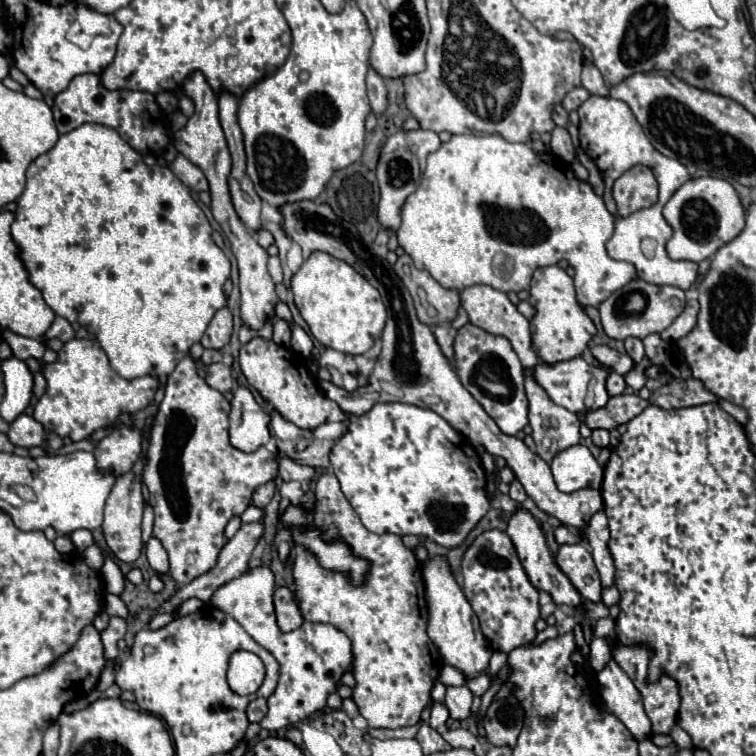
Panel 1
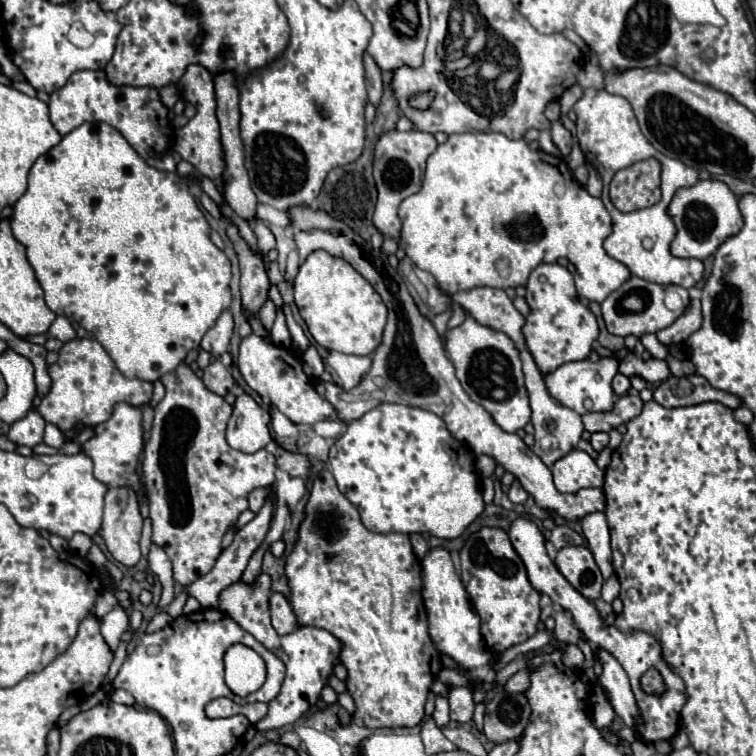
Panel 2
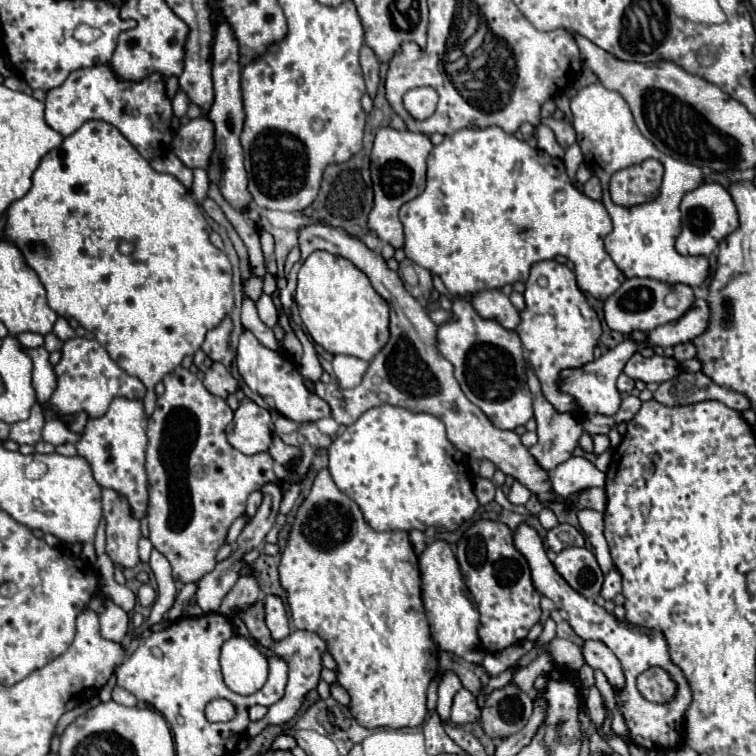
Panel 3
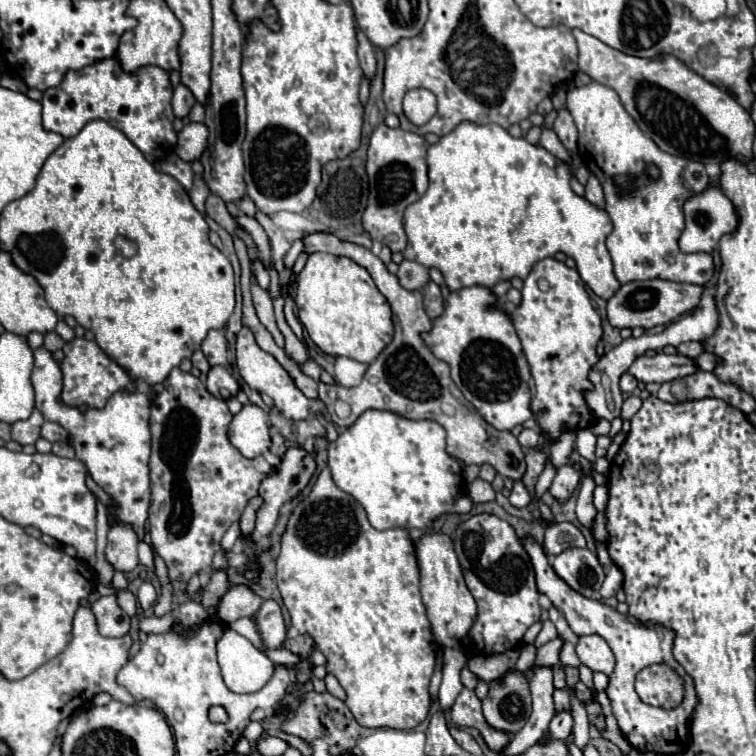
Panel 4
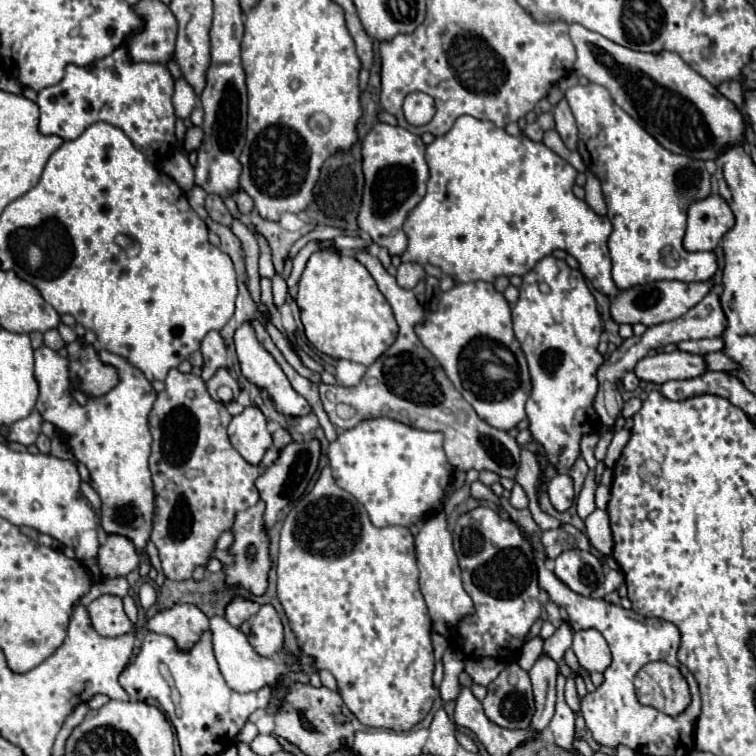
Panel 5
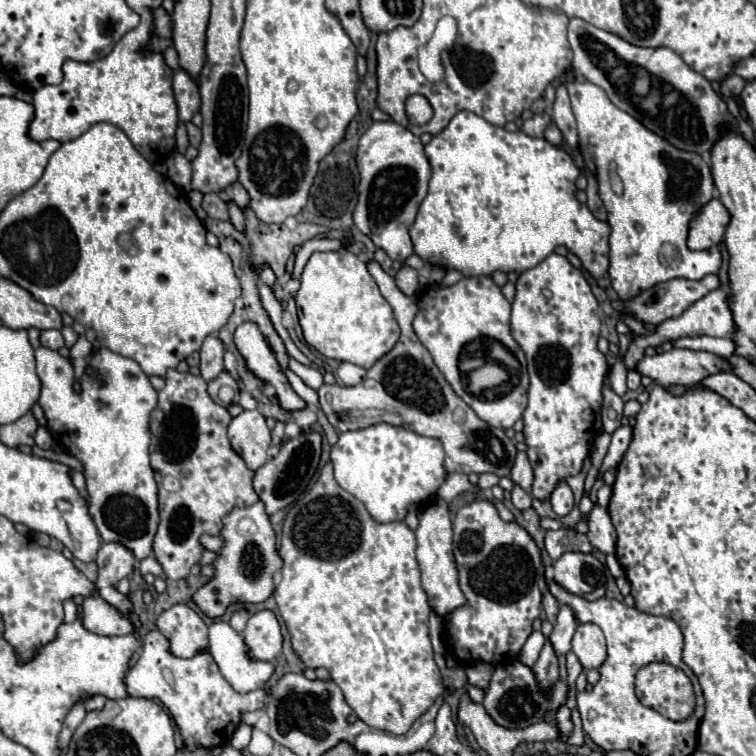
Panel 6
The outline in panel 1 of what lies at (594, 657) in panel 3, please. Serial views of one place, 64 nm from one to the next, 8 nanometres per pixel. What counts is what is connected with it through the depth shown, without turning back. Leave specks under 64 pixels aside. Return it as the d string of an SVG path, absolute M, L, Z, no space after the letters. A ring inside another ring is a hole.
M610 660L602 672L598 672L598 690L606 708L620 718L620 722L632 732L636 740L650 738L650 720L646 716L642 696L636 690L628 674Z

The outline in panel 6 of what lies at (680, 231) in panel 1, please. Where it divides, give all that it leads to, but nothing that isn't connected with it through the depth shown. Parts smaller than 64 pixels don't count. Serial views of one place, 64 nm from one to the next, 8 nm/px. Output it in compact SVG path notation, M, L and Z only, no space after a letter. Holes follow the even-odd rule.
M712 198L690 220L688 248L708 250L712 246L718 246L724 238L728 222L730 222L730 212L724 208L724 204L718 198Z

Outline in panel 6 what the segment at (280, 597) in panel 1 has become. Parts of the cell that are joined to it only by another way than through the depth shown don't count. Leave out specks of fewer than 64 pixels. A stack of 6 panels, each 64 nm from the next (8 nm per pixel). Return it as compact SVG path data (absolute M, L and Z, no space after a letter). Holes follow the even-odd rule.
M270 610L256 612L248 620L242 636L250 646L250 656L256 660L274 660L282 652L280 624Z

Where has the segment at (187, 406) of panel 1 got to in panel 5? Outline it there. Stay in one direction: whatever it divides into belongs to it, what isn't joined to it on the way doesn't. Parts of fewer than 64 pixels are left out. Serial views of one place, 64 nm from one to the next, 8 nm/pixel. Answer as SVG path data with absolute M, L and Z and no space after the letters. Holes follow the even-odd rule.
M176 368L168 372L164 380L166 388L158 394L150 412L150 432L152 432L152 456L150 472L154 482L154 544L160 554L162 572L168 580L188 580L198 566L210 562L210 554L216 550L216 540L222 532L232 528L236 512L254 506L260 496L254 486L256 478L262 476L266 464L248 464L230 444L226 428L230 424L230 414L222 402L212 400L202 378L194 374L182 374Z

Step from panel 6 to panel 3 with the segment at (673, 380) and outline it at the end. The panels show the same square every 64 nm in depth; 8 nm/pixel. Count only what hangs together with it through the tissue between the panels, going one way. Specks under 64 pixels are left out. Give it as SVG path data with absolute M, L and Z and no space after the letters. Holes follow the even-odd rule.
M634 352L632 358L624 366L624 374L642 380L642 382L666 382L678 374L678 362L666 356L652 356L644 358L640 352Z

